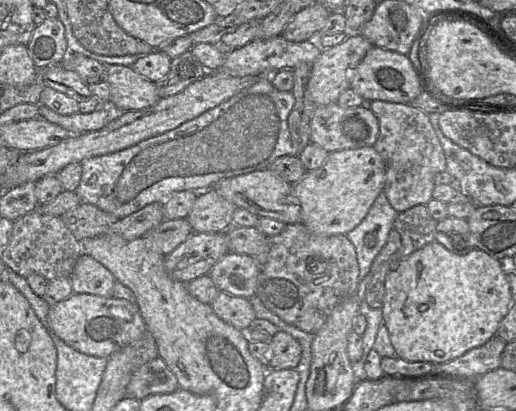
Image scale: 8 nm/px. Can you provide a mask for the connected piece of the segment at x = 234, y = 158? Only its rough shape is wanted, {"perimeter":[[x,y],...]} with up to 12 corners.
{"perimeter":[[261,77],[173,130],[83,160],[123,219],[294,155],[292,91]]}

